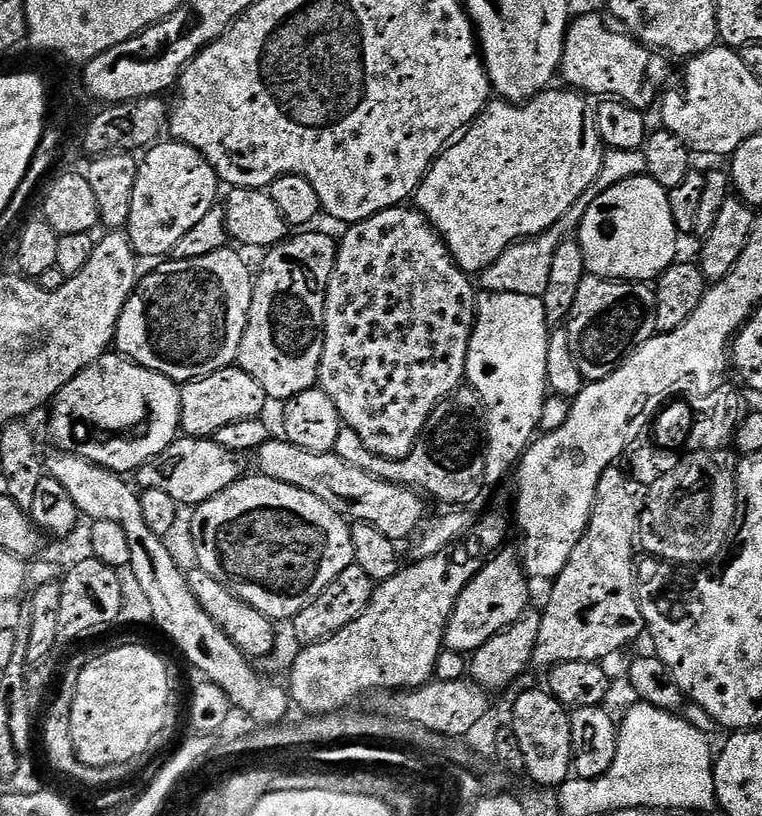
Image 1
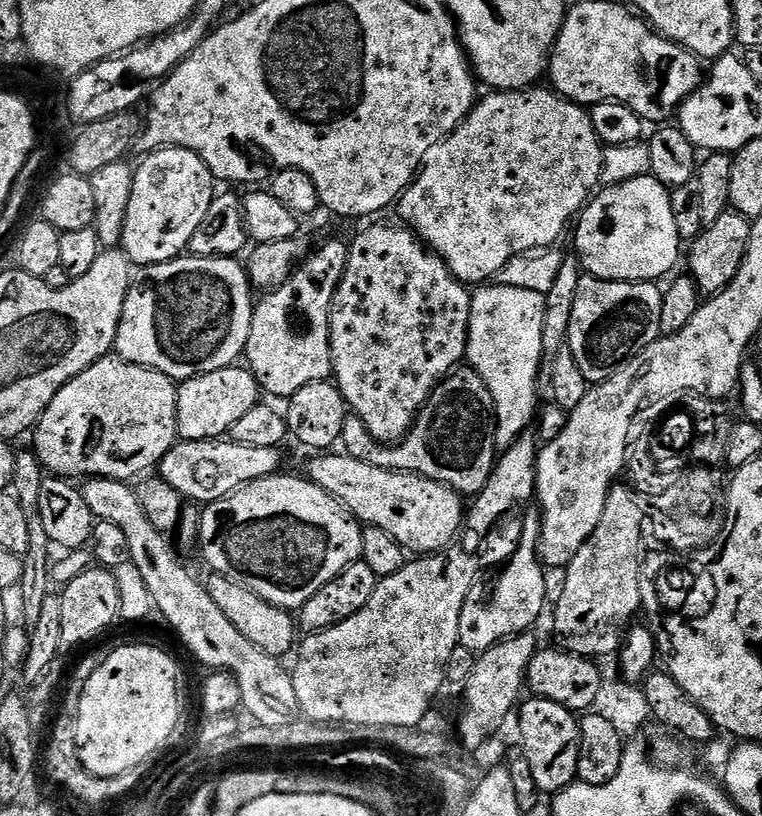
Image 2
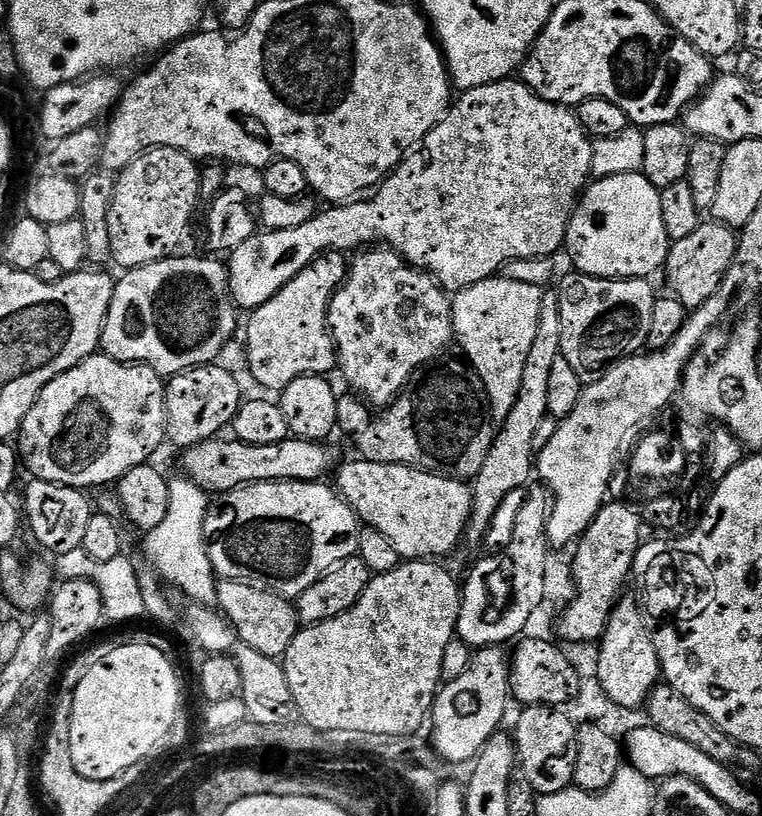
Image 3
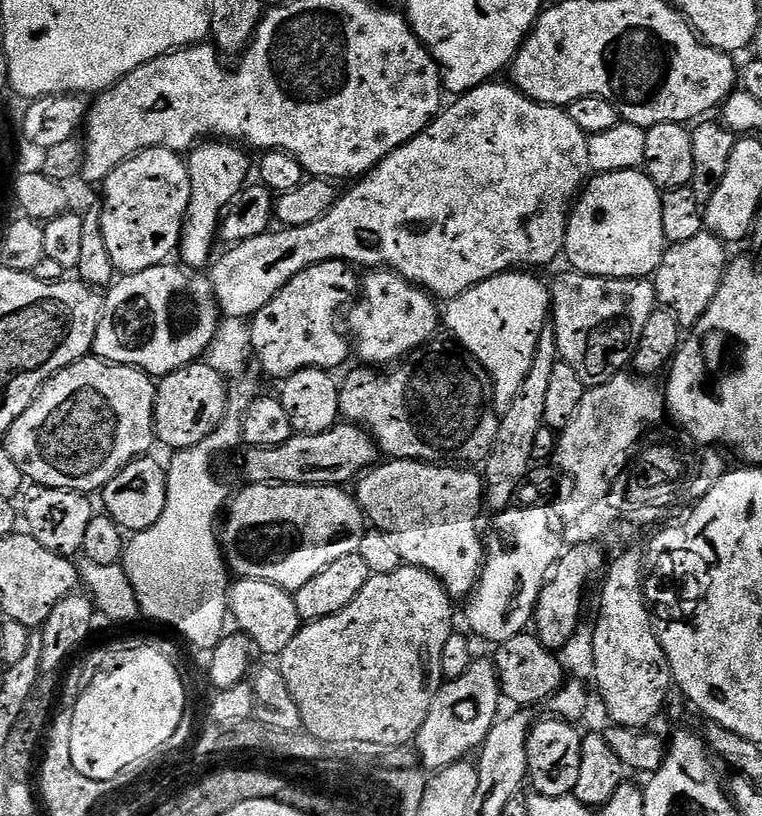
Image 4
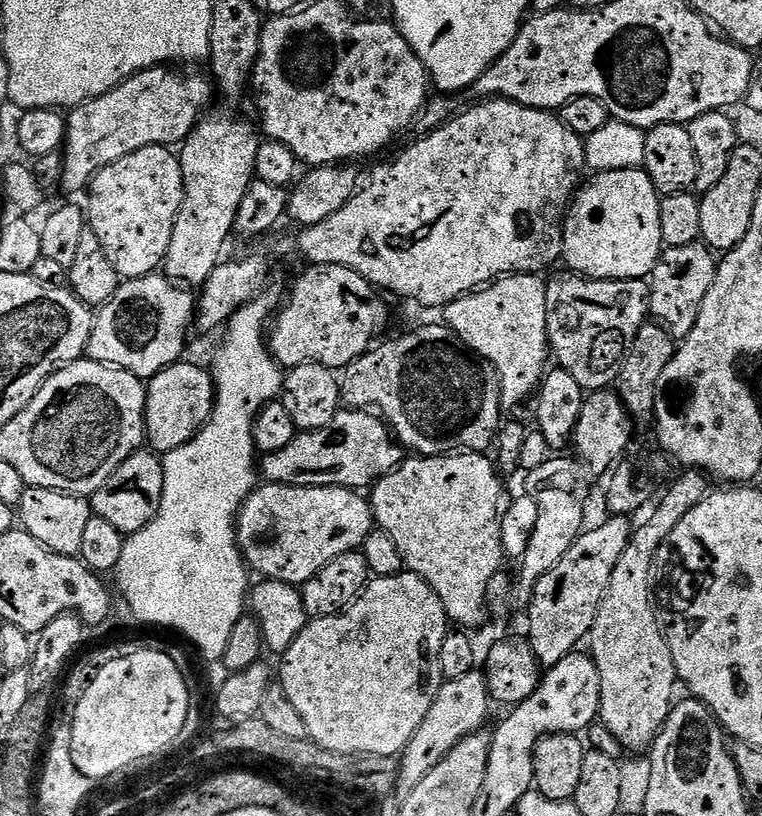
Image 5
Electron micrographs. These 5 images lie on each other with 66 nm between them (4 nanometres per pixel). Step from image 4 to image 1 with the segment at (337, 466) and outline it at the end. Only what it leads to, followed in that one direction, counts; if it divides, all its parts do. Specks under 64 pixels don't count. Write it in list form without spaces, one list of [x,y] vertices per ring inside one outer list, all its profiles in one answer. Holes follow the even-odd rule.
[[[181,435],[170,446],[166,446],[162,454],[143,464],[135,472],[134,480],[141,489],[157,488],[170,494],[177,506],[195,506],[214,498],[214,494],[222,494],[222,490],[245,475],[246,469],[240,465],[240,460],[241,453],[226,450],[214,438]]]

